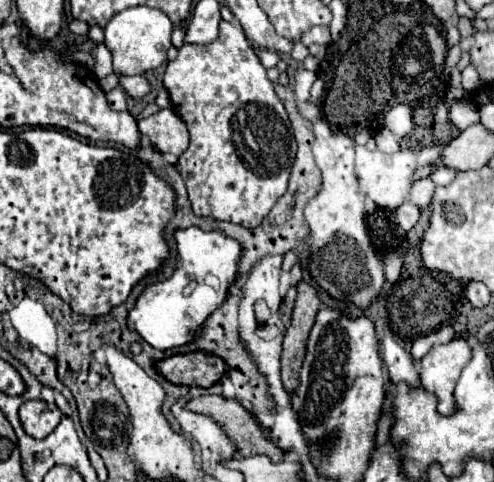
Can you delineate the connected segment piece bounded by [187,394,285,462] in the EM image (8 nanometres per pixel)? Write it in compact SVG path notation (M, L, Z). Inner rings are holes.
M207 394L207 396L199 396L199 398L191 400L191 402L187 404L187 408L193 410L193 412L199 412L199 414L207 414L207 416L211 416L213 420L221 422L223 428L225 428L225 432L227 432L227 436L235 440L237 450L239 450L241 456L265 454L265 456L269 456L273 462L285 460L285 450L281 450L271 438L265 438L265 434L263 434L263 430L261 430L261 426L259 426L259 422L257 422L257 418L255 418L249 410L245 410L239 400L227 400L227 398L223 398L223 396L211 396L211 394Z

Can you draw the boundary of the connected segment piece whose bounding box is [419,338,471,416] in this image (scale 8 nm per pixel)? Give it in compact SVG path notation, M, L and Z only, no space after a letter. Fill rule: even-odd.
M453 338L447 344L433 346L421 360L421 386L439 396L439 412L445 416L457 412L453 390L469 360L471 348L463 338Z

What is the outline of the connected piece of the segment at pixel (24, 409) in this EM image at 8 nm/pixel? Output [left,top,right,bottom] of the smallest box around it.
[19,400,61,438]

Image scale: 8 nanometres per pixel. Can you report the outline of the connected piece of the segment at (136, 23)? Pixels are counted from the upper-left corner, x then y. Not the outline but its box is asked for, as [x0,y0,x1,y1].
[105,6,173,76]

